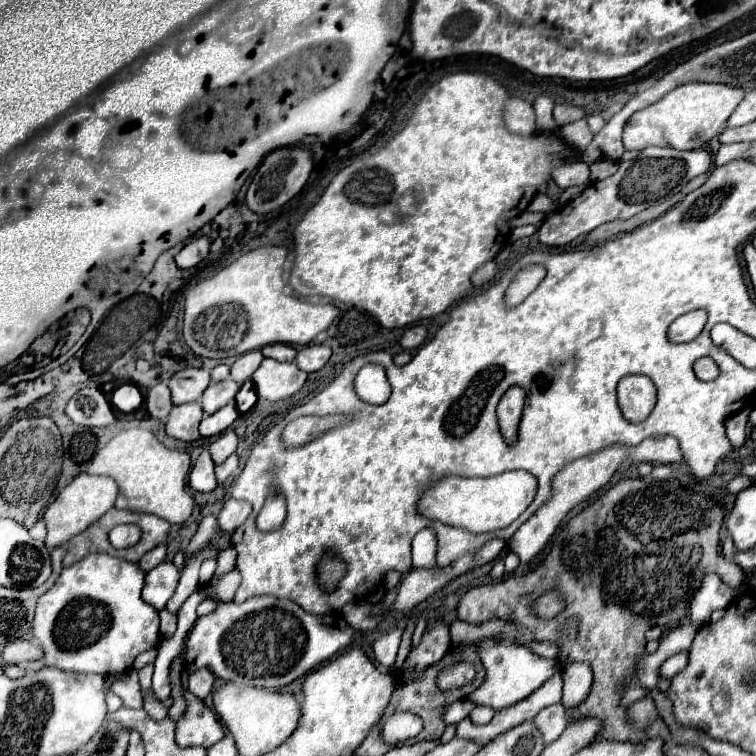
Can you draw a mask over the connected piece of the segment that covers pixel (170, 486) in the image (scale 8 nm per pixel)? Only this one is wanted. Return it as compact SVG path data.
M130 428L116 434L92 460L90 474L104 474L118 482L120 494L116 508L156 514L170 524L182 524L194 510L194 498L186 490L186 476L190 472L190 456L186 452L170 450L150 430Z

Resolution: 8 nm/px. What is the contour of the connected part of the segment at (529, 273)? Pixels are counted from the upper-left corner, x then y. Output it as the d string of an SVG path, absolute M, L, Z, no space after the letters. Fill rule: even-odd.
M532 264L532 266L526 266L524 270L520 270L506 292L506 304L510 304L510 306L520 304L530 292L534 292L534 288L542 282L544 276L546 276L546 270L538 264Z

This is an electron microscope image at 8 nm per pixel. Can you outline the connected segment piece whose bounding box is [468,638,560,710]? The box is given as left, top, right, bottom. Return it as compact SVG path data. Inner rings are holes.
M486 638L486 640L478 642L476 646L480 652L482 664L486 668L486 680L474 694L468 696L468 700L472 700L474 704L480 704L480 706L490 706L494 710L502 710L506 706L512 706L514 702L528 698L530 692L538 690L546 680L552 678L554 672L560 672L558 662L550 662L546 658L540 658L530 648L520 646L520 644L506 644L502 640Z

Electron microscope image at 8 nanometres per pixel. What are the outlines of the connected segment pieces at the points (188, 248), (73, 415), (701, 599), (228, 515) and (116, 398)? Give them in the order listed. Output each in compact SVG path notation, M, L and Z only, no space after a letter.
M206 236L194 238L190 244L186 244L178 256L176 256L176 264L178 268L192 268L196 264L200 264L210 252L210 240Z
M96 388L78 390L70 398L66 406L66 414L74 424L80 426L108 426L114 420L108 400Z
M708 574L702 580L702 586L700 586L700 590L696 592L696 596L692 600L692 608L690 608L690 620L692 620L692 624L696 628L704 626L710 620L710 614L714 610L728 608L734 598L738 598L740 594L746 592L746 588L748 586L730 588L716 574Z
M230 498L230 500L224 504L224 508L222 508L220 516L218 516L218 524L220 524L222 530L234 532L240 524L244 524L244 520L250 516L250 512L252 512L252 506L250 506L248 502Z
M122 384L114 396L112 396L112 402L118 410L122 412L132 412L136 410L140 404L142 404L142 392L136 384Z

